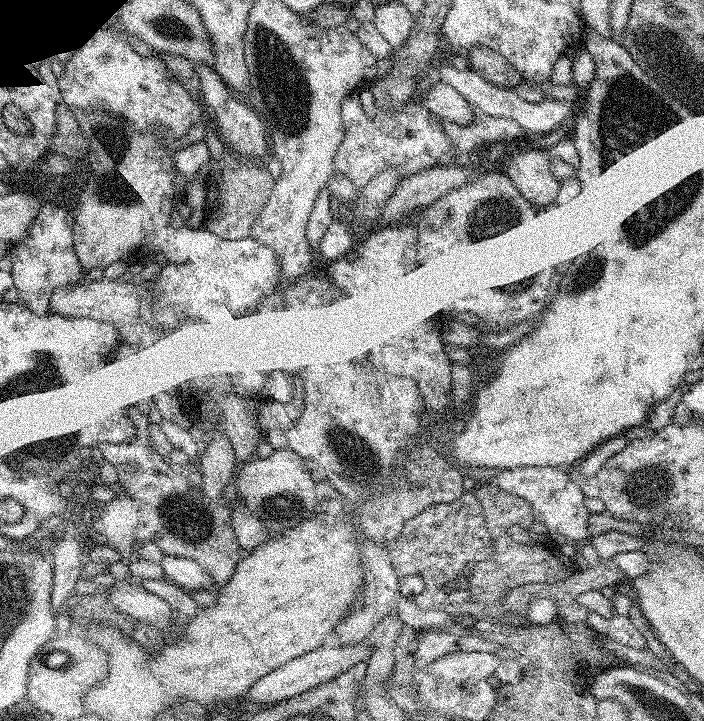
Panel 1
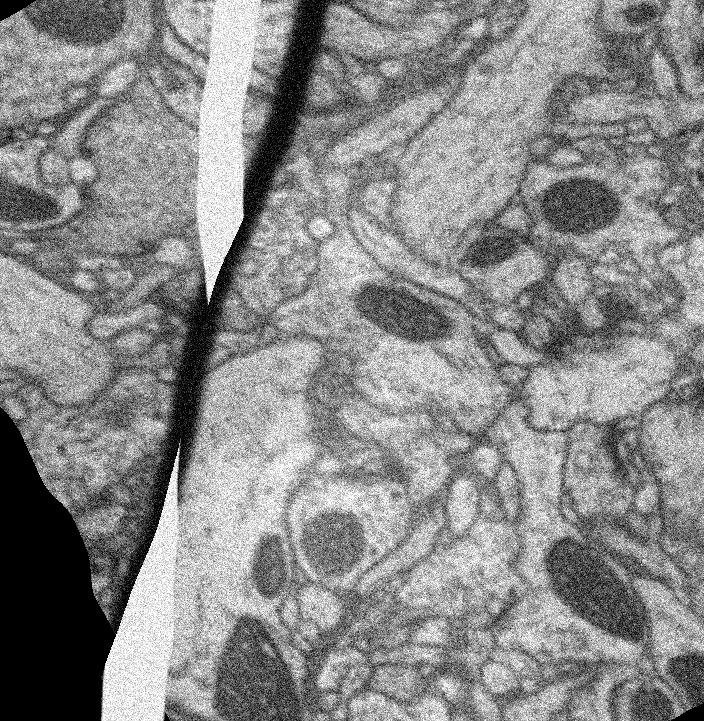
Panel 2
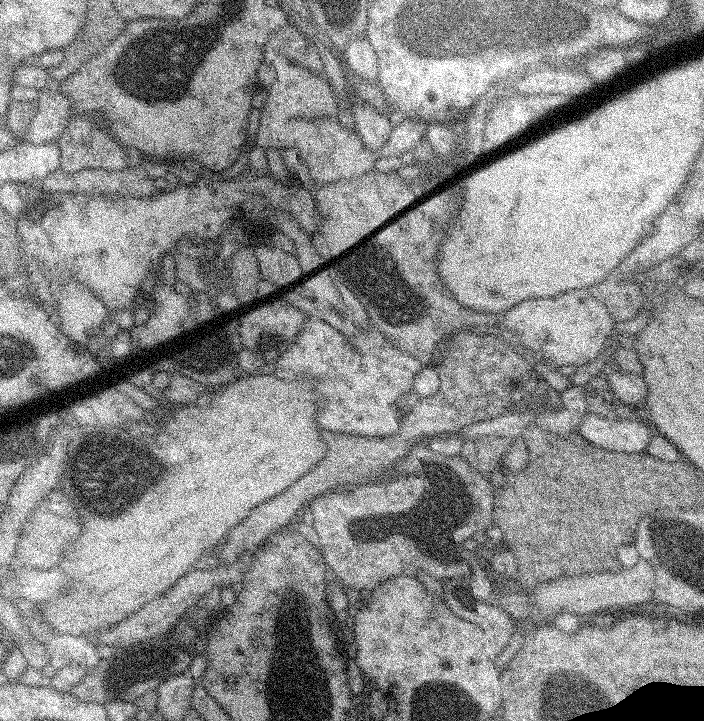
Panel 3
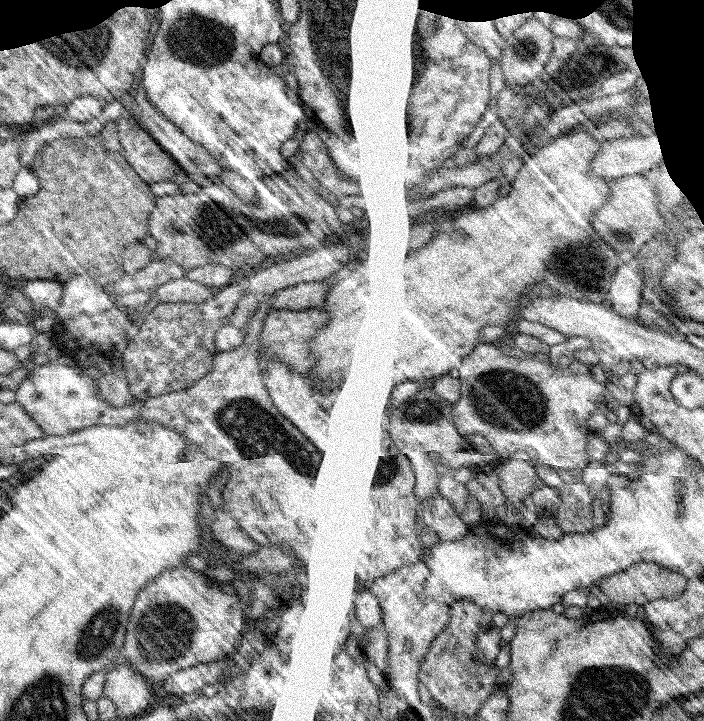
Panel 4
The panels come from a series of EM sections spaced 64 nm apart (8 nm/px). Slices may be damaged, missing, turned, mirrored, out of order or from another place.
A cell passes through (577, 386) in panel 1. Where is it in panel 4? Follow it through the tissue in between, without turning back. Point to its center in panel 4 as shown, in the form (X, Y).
(54, 586)

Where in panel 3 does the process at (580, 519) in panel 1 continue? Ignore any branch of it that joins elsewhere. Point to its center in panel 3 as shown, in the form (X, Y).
(574, 328)

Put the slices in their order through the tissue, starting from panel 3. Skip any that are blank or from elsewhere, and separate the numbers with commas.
3, 4, 2, 1

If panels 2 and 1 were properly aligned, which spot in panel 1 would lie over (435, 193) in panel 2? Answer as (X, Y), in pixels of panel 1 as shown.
(307, 588)

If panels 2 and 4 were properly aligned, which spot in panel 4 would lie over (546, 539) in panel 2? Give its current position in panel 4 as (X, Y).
(395, 705)

